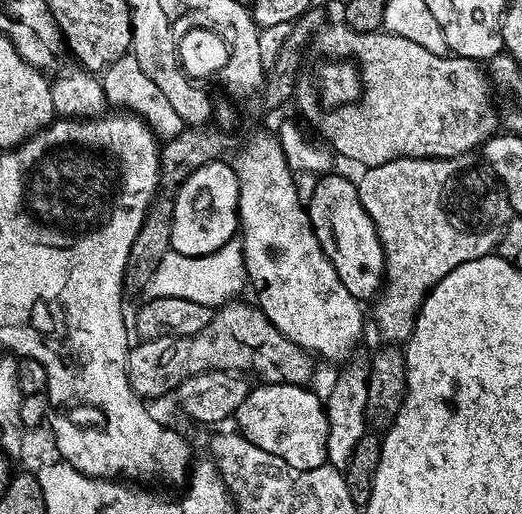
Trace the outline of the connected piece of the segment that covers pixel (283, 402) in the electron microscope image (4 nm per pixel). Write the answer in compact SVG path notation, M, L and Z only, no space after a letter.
M264 384L251 387L236 413L237 431L260 450L284 458L296 470L312 470L326 463L328 418L321 395L300 384Z

